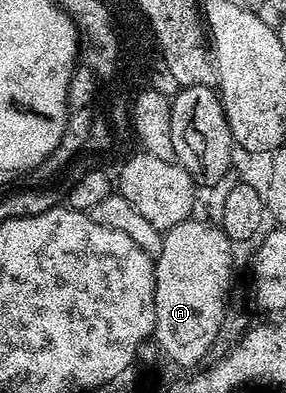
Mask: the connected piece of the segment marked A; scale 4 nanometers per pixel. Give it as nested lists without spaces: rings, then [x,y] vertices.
[[[198,217],[186,219],[163,236],[163,248],[155,260],[153,339],[160,352],[179,367],[194,368],[202,364],[213,345],[213,337],[229,306],[227,282],[231,279],[231,250],[232,241],[222,226],[210,227]]]

